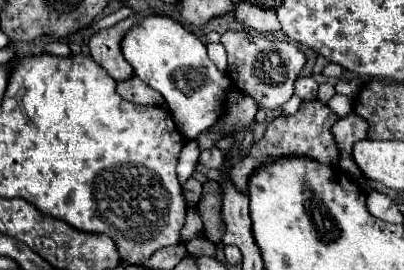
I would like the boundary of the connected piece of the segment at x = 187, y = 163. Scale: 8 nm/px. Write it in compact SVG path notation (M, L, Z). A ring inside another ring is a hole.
M188 141L180 153L180 159L178 159L178 179L180 179L180 185L186 185L186 181L192 177L194 169L196 169L196 161L198 161L198 155L200 155L200 149L198 149L198 143L196 141Z

